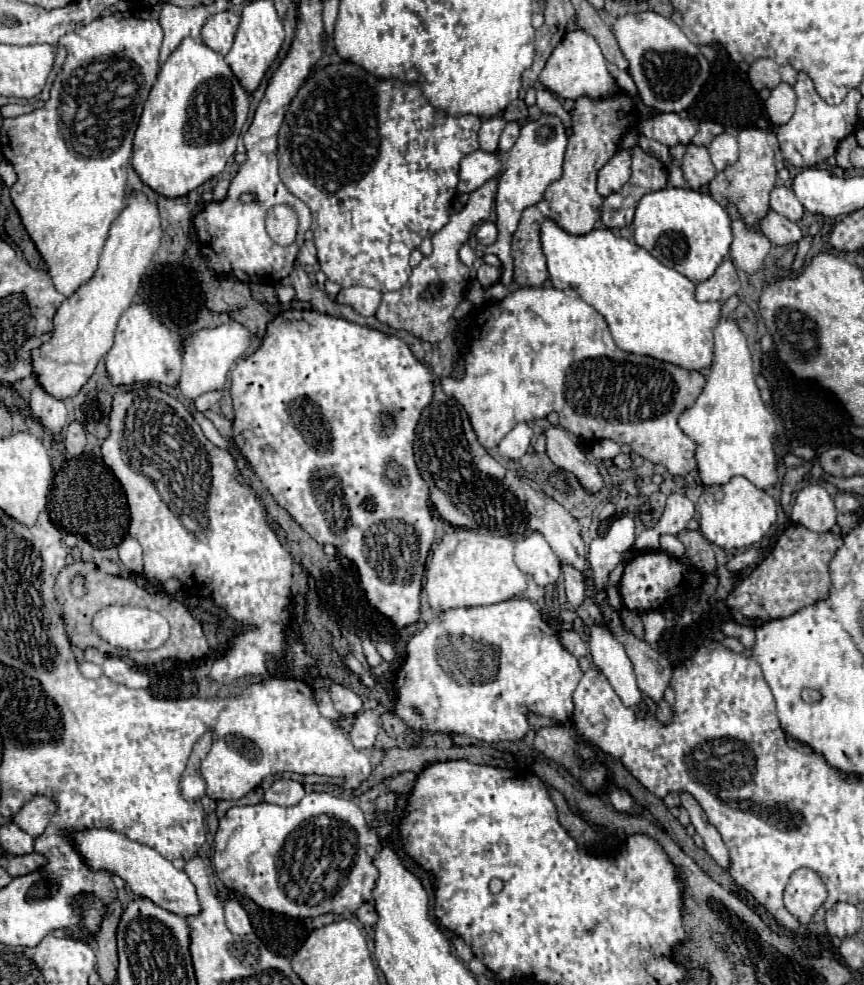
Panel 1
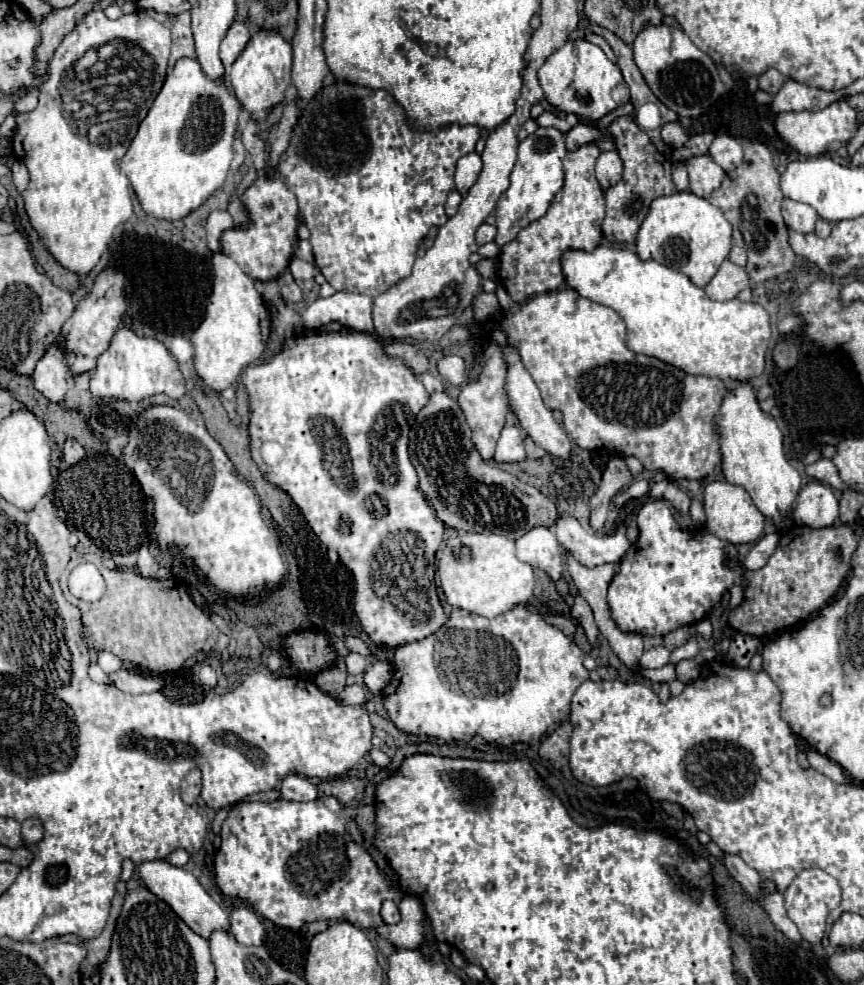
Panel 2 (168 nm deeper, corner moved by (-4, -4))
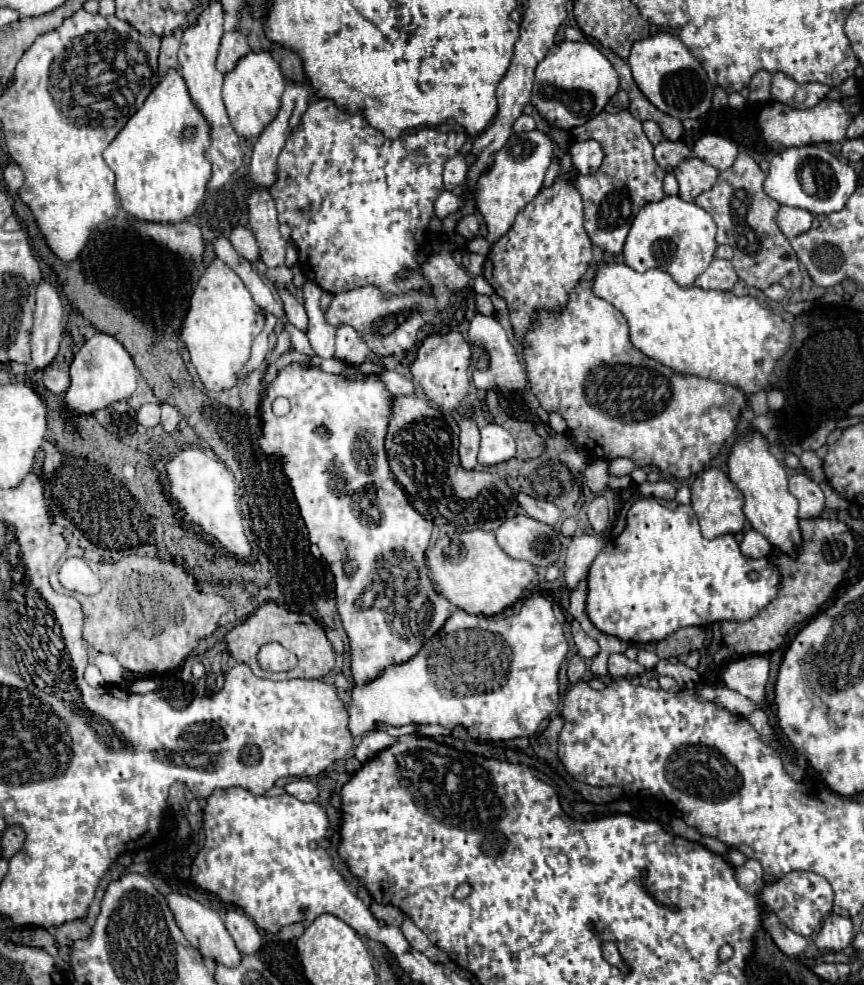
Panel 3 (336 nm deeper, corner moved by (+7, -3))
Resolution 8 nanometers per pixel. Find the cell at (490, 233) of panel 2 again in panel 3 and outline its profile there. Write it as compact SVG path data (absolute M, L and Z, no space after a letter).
M465 215L463 219L459 219L455 231L457 231L459 235L463 235L465 239L473 239L473 237L477 237L477 233L479 233L479 219L477 219L475 215Z

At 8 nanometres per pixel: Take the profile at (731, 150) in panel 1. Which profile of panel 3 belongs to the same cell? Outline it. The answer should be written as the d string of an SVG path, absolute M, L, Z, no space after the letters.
M703 135L695 145L693 145L693 155L699 157L701 161L713 165L719 171L725 171L733 165L737 157L737 145L727 141L721 135Z

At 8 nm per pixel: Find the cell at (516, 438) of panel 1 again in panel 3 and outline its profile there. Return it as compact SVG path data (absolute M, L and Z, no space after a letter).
M497 423L481 427L481 447L477 461L481 465L497 465L515 457L515 439Z

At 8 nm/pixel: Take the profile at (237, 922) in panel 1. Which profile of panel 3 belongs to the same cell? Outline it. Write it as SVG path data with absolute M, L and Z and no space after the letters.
M239 909L229 911L227 917L225 917L225 927L231 933L231 937L235 939L237 949L243 955L253 955L261 949L263 939L259 935L255 923L243 911L239 911Z

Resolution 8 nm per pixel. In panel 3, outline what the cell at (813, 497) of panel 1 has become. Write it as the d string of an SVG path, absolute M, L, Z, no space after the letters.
M803 473L789 477L789 491L799 501L799 519L817 517L825 507L825 497L821 487Z

